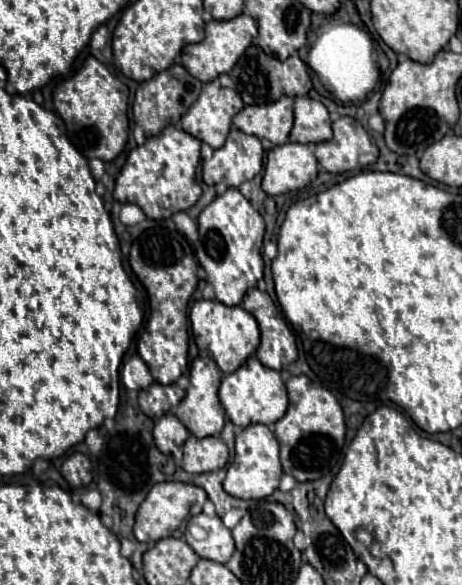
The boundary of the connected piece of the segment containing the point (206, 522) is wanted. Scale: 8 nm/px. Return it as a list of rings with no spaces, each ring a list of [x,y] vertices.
[[[198,514],[198,516],[190,518],[190,524],[196,524],[206,532],[204,540],[192,538],[190,532],[186,532],[186,536],[184,536],[186,542],[194,548],[194,552],[200,558],[220,562],[220,564],[226,564],[232,558],[234,538],[232,538],[232,532],[222,524],[222,520],[218,516]]]

